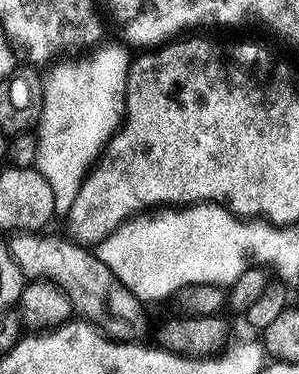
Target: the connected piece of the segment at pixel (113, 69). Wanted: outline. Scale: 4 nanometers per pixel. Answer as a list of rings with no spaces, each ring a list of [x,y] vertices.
[[[106,45],[100,57],[66,61],[43,76],[43,107],[35,128],[35,168],[46,177],[53,190],[54,209],[65,214],[74,205],[78,189],[113,135],[120,130],[125,113],[131,54],[118,45]]]

